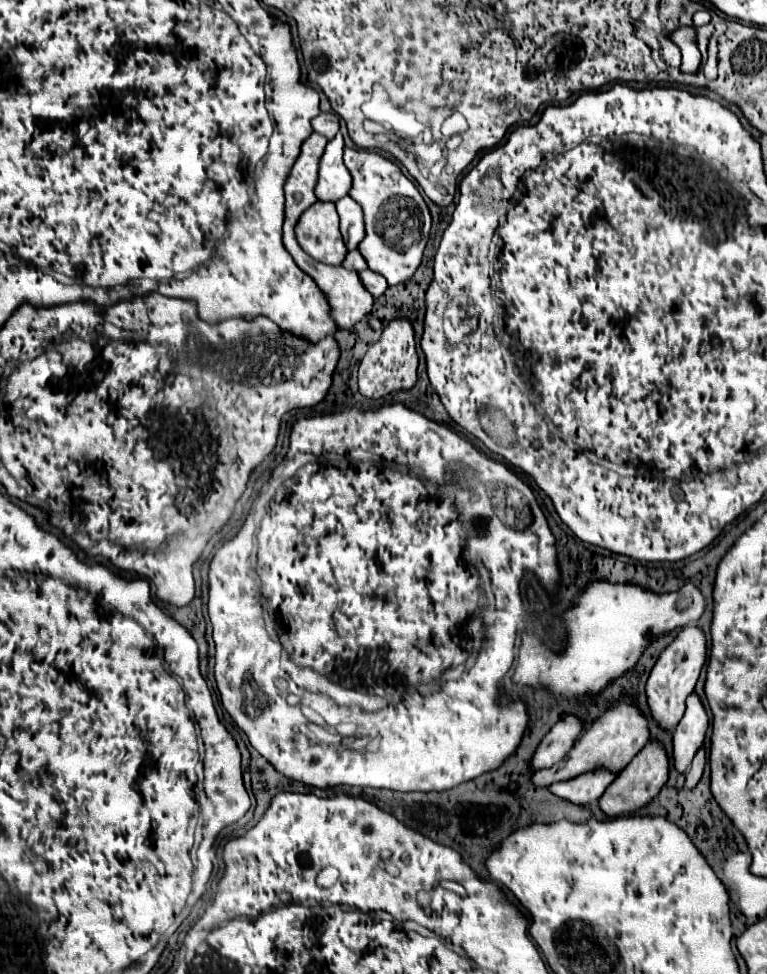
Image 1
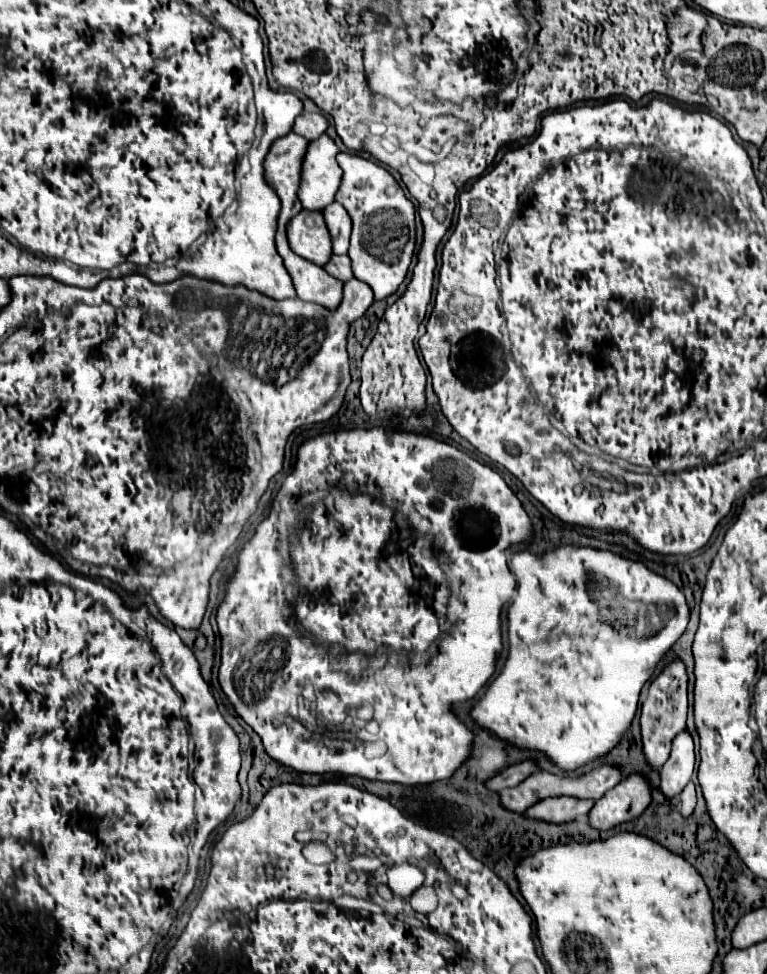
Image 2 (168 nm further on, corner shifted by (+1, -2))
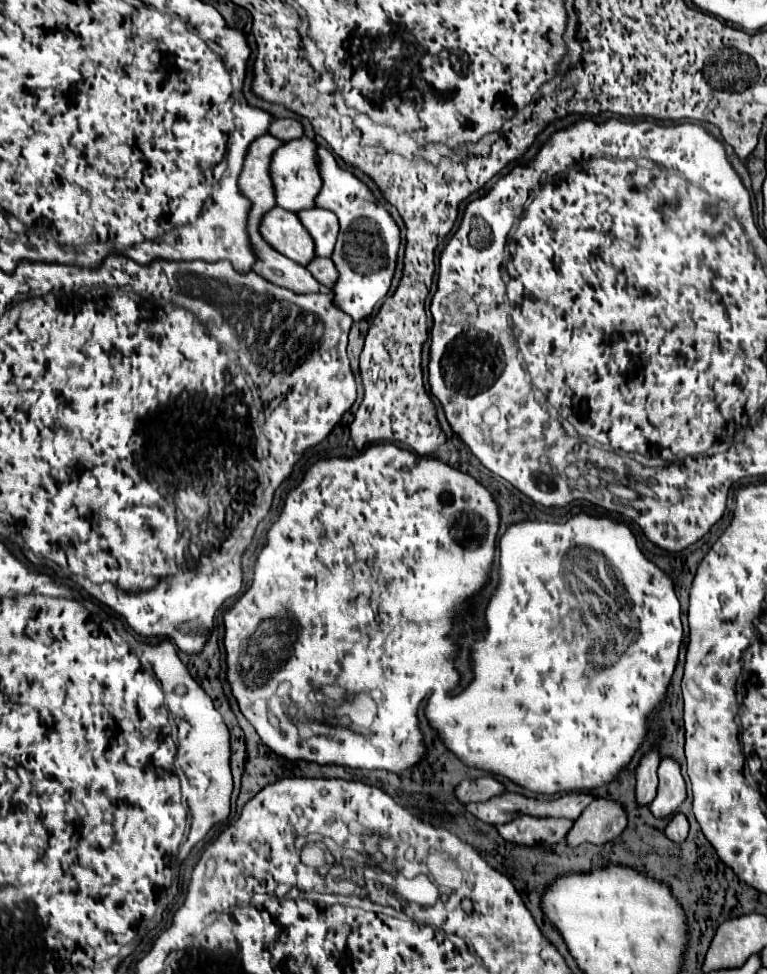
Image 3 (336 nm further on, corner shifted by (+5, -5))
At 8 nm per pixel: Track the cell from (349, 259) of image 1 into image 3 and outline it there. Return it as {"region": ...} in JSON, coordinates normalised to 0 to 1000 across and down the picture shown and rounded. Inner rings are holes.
{"region":[[[409,264],[409,266],[399,272],[399,276],[407,280],[407,284],[409,284],[412,289],[417,289],[417,291],[425,293],[425,295],[433,295],[435,289],[441,286],[441,278],[438,278],[435,270],[433,270],[430,266],[425,266],[425,264]]]}

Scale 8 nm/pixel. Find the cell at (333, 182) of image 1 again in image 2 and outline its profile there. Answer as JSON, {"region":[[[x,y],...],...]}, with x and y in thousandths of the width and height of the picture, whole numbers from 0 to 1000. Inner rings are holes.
{"region":[[[428,138],[404,146],[389,195],[389,203],[399,216],[420,216],[435,207],[435,199],[446,187],[446,172],[438,166],[438,158],[441,150]]]}

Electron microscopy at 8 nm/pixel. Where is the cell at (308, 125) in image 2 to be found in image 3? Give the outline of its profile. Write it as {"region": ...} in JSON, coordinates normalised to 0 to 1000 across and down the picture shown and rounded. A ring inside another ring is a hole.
{"region":[[[357,122],[349,137],[365,145],[378,145],[383,141],[394,141],[394,128],[386,122]]]}

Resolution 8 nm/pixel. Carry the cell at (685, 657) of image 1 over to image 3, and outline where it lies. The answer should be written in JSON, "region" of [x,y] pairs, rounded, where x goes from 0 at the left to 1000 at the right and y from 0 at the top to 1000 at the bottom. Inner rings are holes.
{"region":[[[847,771],[842,777],[837,777],[837,781],[829,790],[829,824],[834,829],[847,826],[850,820],[855,818],[855,806],[858,806],[855,790],[858,790],[858,783],[860,783],[860,773]]]}

